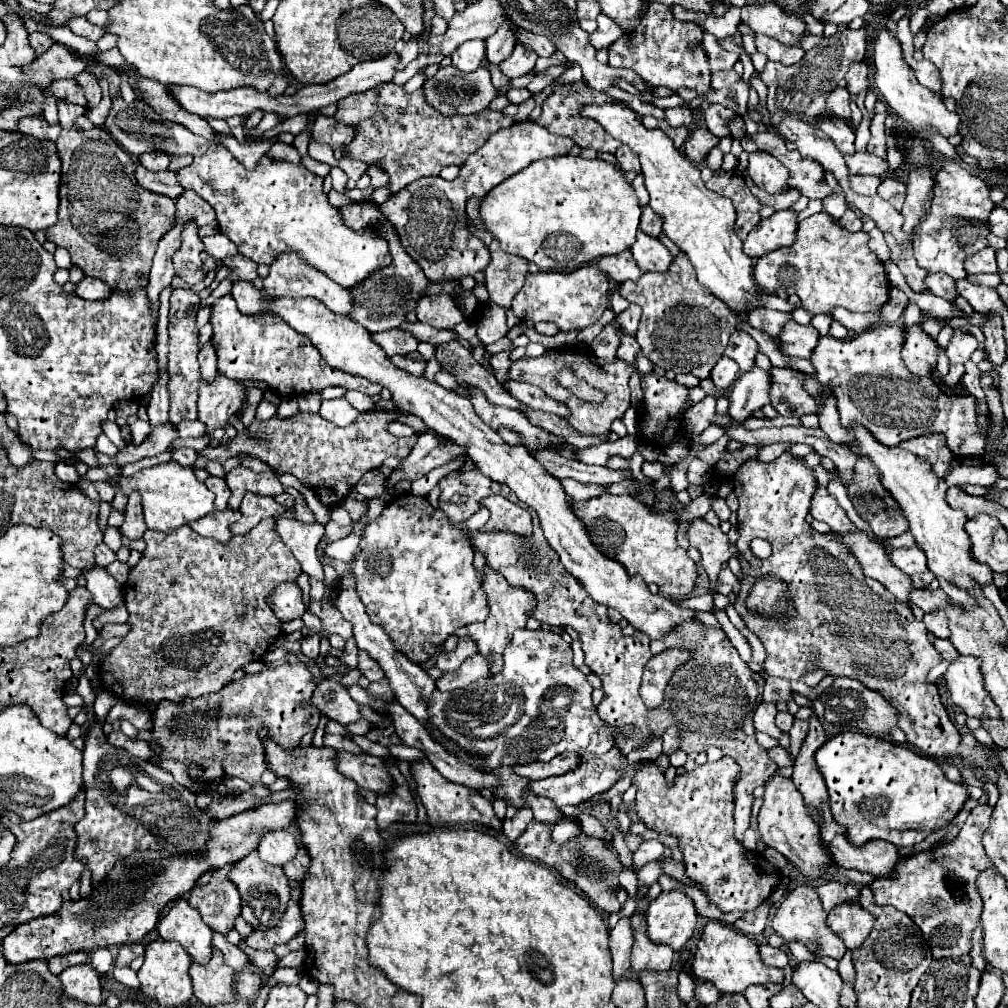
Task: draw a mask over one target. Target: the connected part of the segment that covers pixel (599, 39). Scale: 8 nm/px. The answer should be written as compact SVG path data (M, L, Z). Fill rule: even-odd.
M598 15L598 29L590 35L590 43L596 47L596 49L602 49L602 47L610 47L616 39L620 39L624 35L624 31L620 29L618 23L614 23L614 19L606 17L606 15Z

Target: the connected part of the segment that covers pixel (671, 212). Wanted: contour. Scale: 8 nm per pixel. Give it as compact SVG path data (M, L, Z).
M624 103L590 105L582 109L582 115L596 119L614 139L636 151L642 165L642 175L646 179L646 189L650 193L650 207L664 219L664 233L690 257L698 281L734 311L746 311L748 305L756 307L758 303L752 303L744 297L746 291L758 293L760 289L752 279L754 259L742 251L742 241L734 231L736 211L730 199L708 191L700 179L698 167L694 167L694 163L674 149L670 137L660 129L646 129L636 113Z

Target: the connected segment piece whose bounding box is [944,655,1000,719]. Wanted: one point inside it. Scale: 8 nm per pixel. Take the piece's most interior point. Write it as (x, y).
(964, 681)

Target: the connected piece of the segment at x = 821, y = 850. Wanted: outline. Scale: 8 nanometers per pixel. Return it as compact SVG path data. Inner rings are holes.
M774 773L766 785L764 785L764 805L758 813L758 829L760 837L766 847L772 847L780 851L788 861L792 861L796 867L800 867L802 875L810 881L818 879L820 873L830 867L830 857L826 855L826 845L822 843L820 829L812 821L812 817L806 811L804 799L800 791L794 787L790 777L782 777L780 773Z

